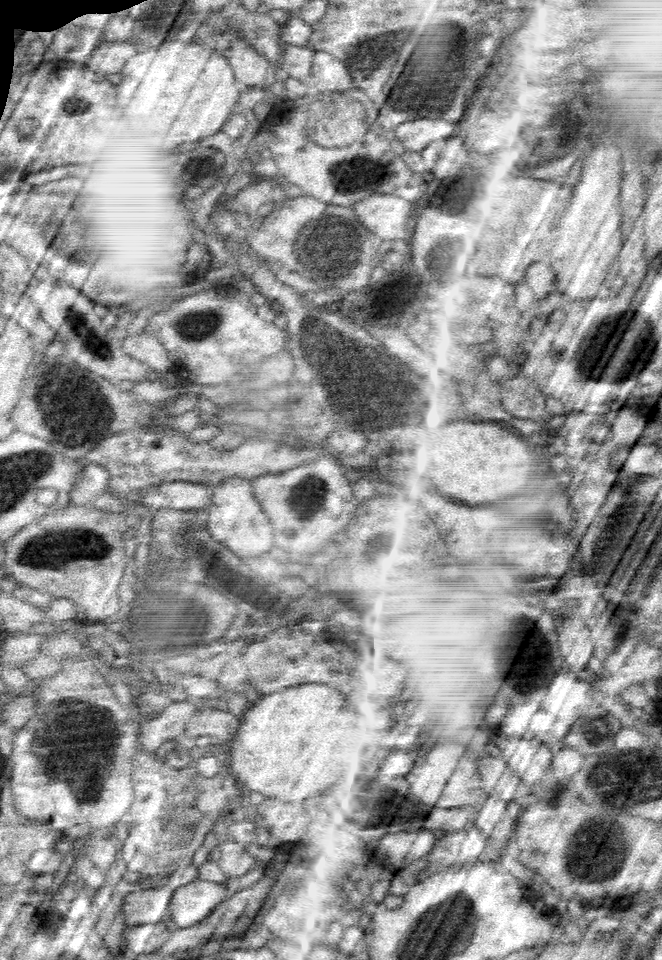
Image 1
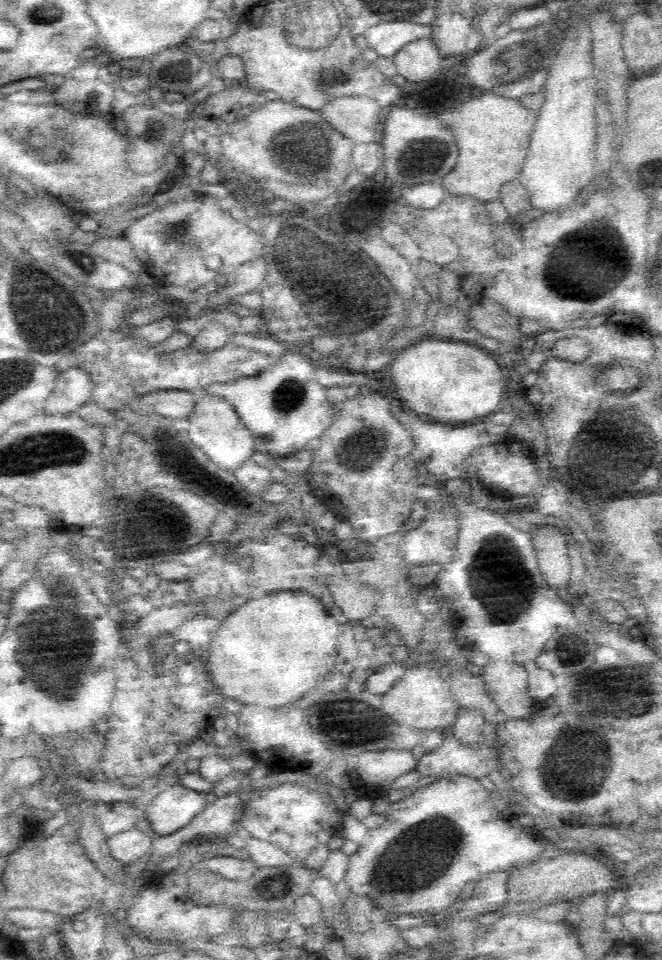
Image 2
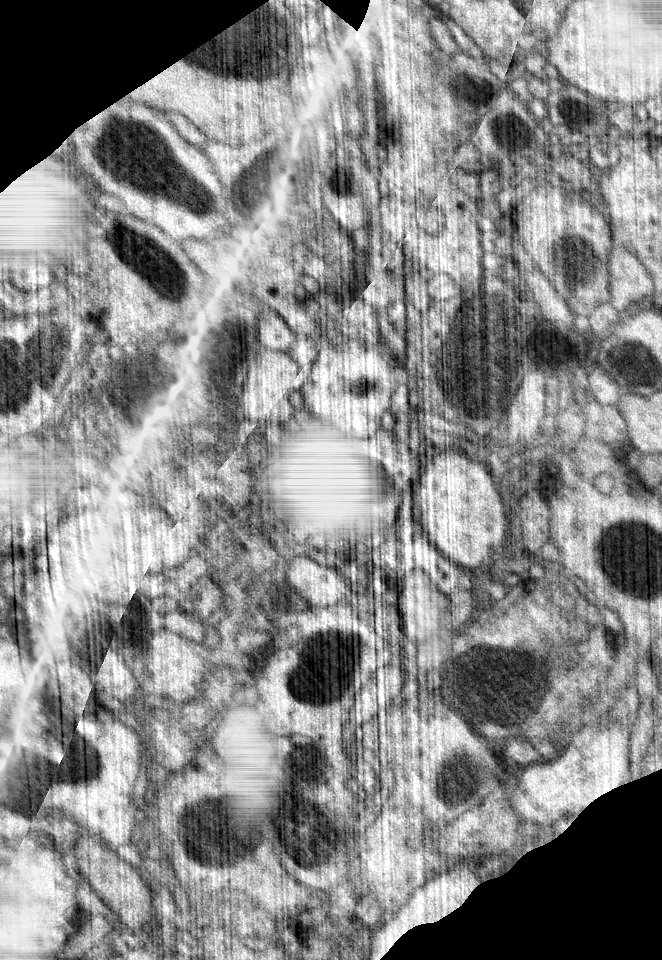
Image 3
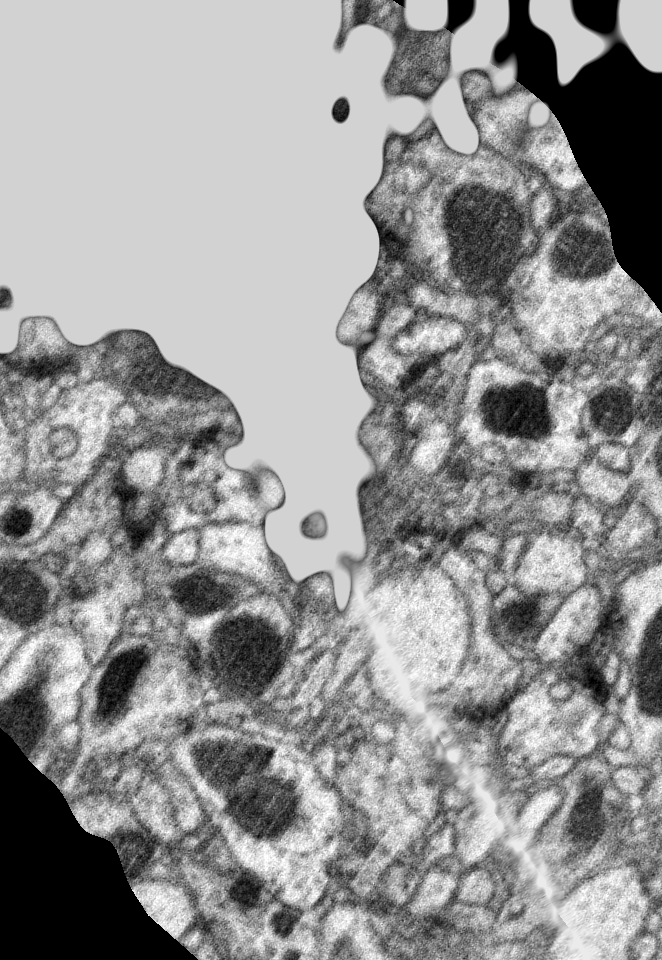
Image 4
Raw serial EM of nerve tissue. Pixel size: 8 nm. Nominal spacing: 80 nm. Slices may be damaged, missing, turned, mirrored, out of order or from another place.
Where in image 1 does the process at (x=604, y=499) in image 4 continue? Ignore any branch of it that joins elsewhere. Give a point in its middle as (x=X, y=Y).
(x=530, y=759)

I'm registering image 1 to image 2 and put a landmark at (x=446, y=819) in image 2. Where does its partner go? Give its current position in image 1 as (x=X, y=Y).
(x=466, y=900)

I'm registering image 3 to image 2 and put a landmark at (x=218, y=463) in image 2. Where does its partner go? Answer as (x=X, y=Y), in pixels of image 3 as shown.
(x=246, y=399)

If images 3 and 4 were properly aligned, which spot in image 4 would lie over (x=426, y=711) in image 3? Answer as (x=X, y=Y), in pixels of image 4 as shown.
(x=531, y=303)

